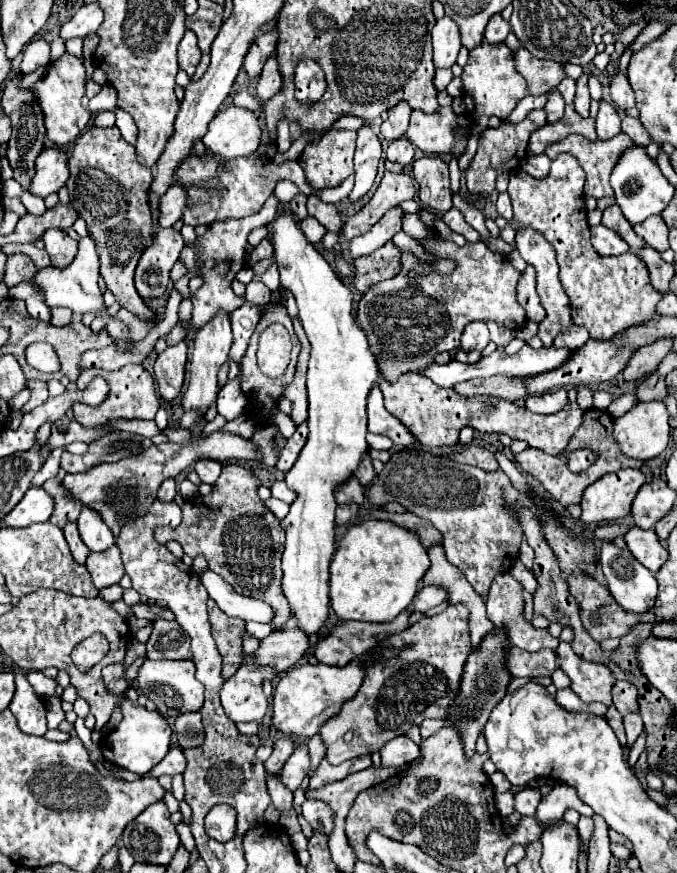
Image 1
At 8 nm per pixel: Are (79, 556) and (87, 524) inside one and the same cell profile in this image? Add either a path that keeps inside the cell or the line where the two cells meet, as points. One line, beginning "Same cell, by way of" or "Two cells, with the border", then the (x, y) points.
Two cells, with the border (77, 523), (80, 538), (82, 538), (84, 544), (86, 544), (86, 546), (91, 551)

